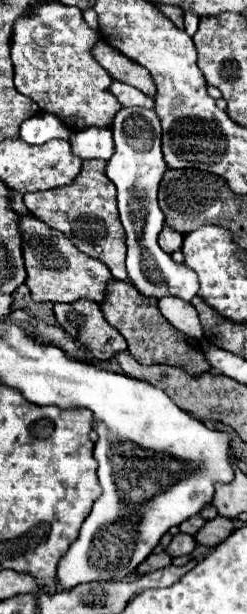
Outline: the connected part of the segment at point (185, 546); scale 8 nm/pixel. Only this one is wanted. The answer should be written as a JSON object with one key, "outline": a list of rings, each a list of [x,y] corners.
{"outline":[[[179,532],[177,536],[173,536],[171,544],[167,546],[167,554],[169,556],[185,556],[185,554],[191,554],[193,548],[195,548],[195,538]]]}

